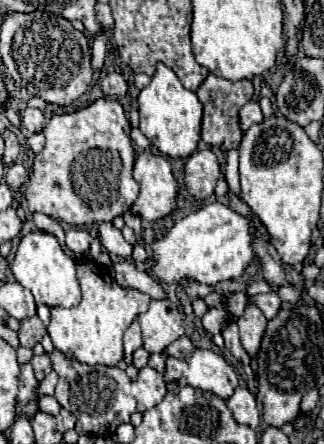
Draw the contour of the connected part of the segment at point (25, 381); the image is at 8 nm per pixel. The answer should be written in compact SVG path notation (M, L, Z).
M23 364L21 366L21 376L19 376L19 394L17 394L17 404L25 406L35 398L37 392L37 378L33 376L33 368L31 364Z

